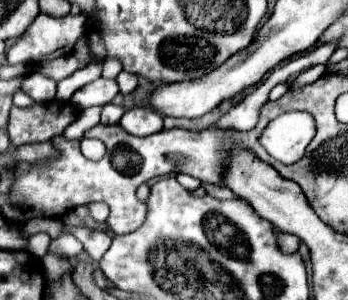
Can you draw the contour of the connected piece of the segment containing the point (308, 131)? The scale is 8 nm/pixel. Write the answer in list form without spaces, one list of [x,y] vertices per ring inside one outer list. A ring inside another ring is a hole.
[[[285,112],[263,130],[261,144],[275,160],[293,164],[301,160],[313,136],[315,124],[307,112]]]

